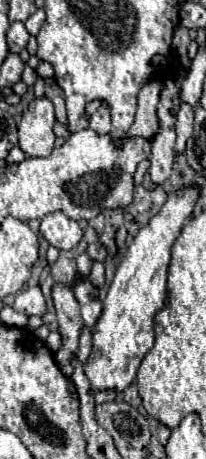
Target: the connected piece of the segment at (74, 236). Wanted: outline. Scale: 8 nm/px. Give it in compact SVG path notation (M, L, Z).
M52 212L40 220L40 234L58 250L70 250L80 242L84 232L76 220L66 218L62 212Z

